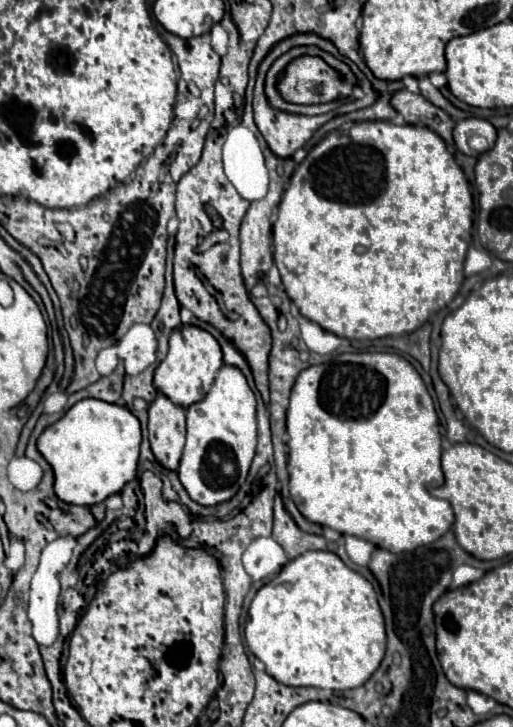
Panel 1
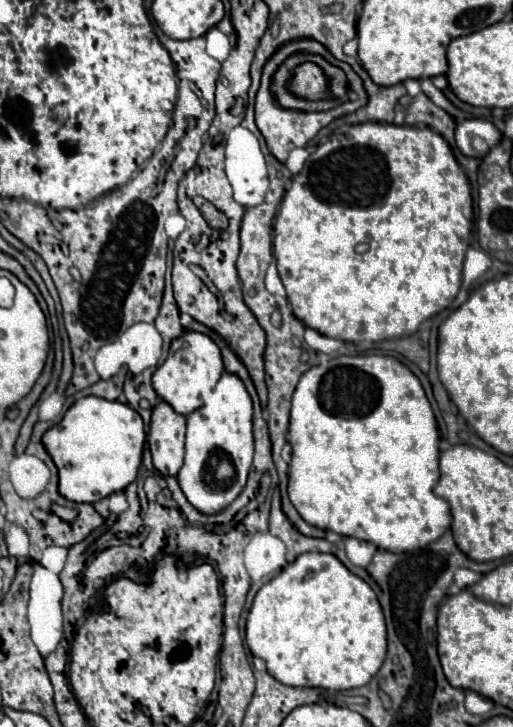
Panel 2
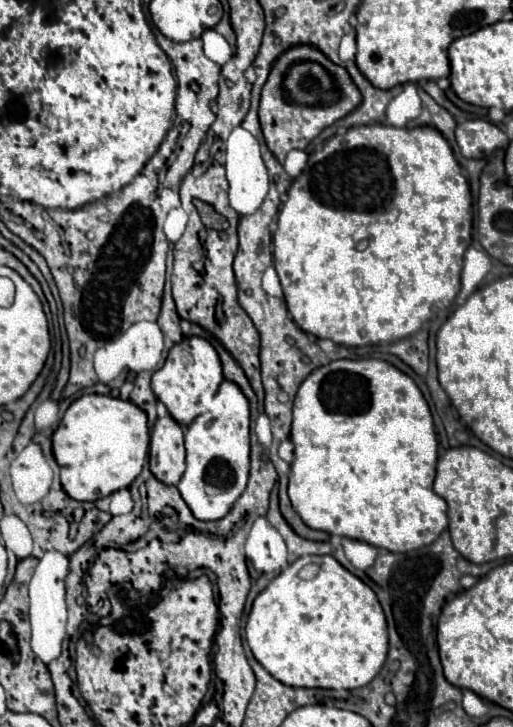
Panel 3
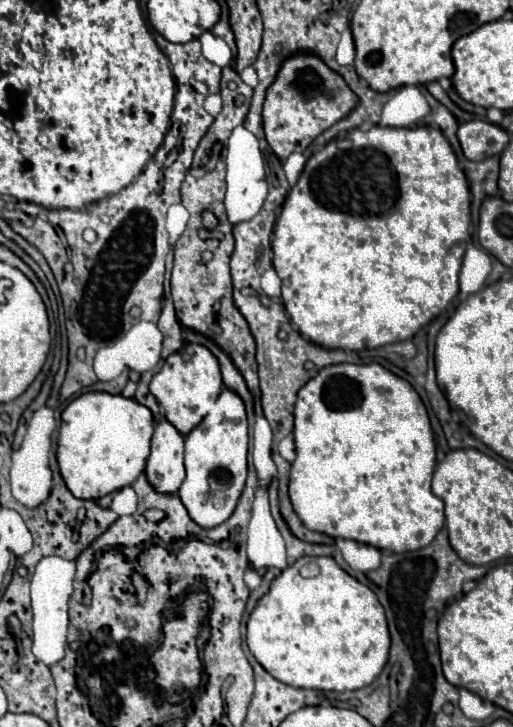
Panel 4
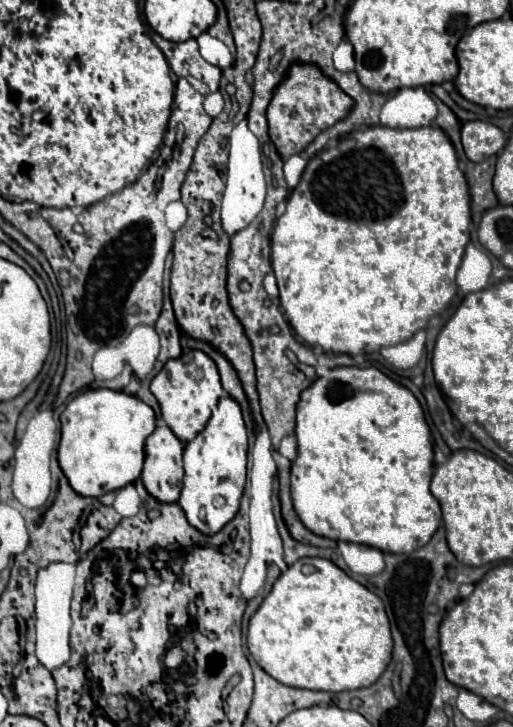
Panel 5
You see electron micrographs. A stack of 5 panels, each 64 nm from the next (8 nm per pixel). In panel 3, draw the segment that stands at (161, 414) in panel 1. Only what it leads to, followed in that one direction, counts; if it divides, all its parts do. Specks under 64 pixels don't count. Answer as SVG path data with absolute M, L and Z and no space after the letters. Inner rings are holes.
M170 414L160 416L152 428L150 472L166 486L176 486L184 474L184 426Z

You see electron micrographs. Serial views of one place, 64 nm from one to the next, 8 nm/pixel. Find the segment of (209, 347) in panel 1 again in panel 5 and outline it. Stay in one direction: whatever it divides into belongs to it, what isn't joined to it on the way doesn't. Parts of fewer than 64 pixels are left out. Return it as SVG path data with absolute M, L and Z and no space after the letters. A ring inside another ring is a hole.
M190 350L182 354L178 360L166 362L166 366L154 376L150 390L160 404L162 420L176 434L176 438L184 444L194 440L194 436L204 430L208 418L212 416L212 408L216 408L218 400L226 396L220 384L216 364L200 350Z

